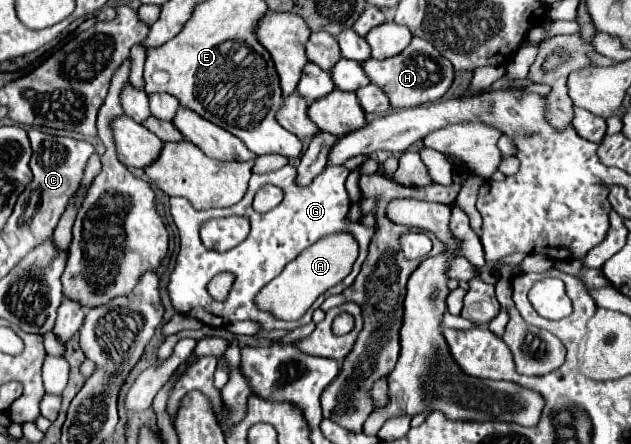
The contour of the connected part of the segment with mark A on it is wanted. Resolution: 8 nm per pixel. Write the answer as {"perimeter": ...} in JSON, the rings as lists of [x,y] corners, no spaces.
{"perimeter":[[[331,234],[305,249],[293,262],[289,262],[283,272],[273,278],[257,296],[257,306],[269,310],[281,320],[299,320],[307,308],[331,286],[339,284],[357,260],[357,242],[351,234]]]}

